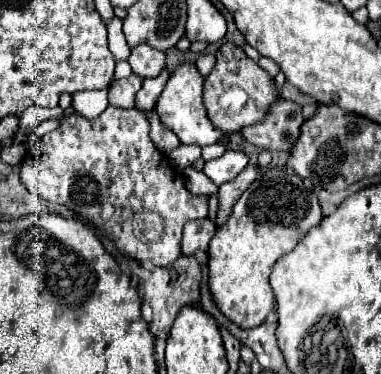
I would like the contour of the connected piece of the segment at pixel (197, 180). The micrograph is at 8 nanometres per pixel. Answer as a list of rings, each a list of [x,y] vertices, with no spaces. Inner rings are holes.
[[[188,166],[186,170],[182,170],[184,178],[186,178],[186,186],[188,186],[188,192],[194,192],[194,194],[202,194],[202,196],[210,196],[210,194],[216,194],[218,192],[218,186],[214,186],[204,172],[198,172],[194,170],[192,166]]]

